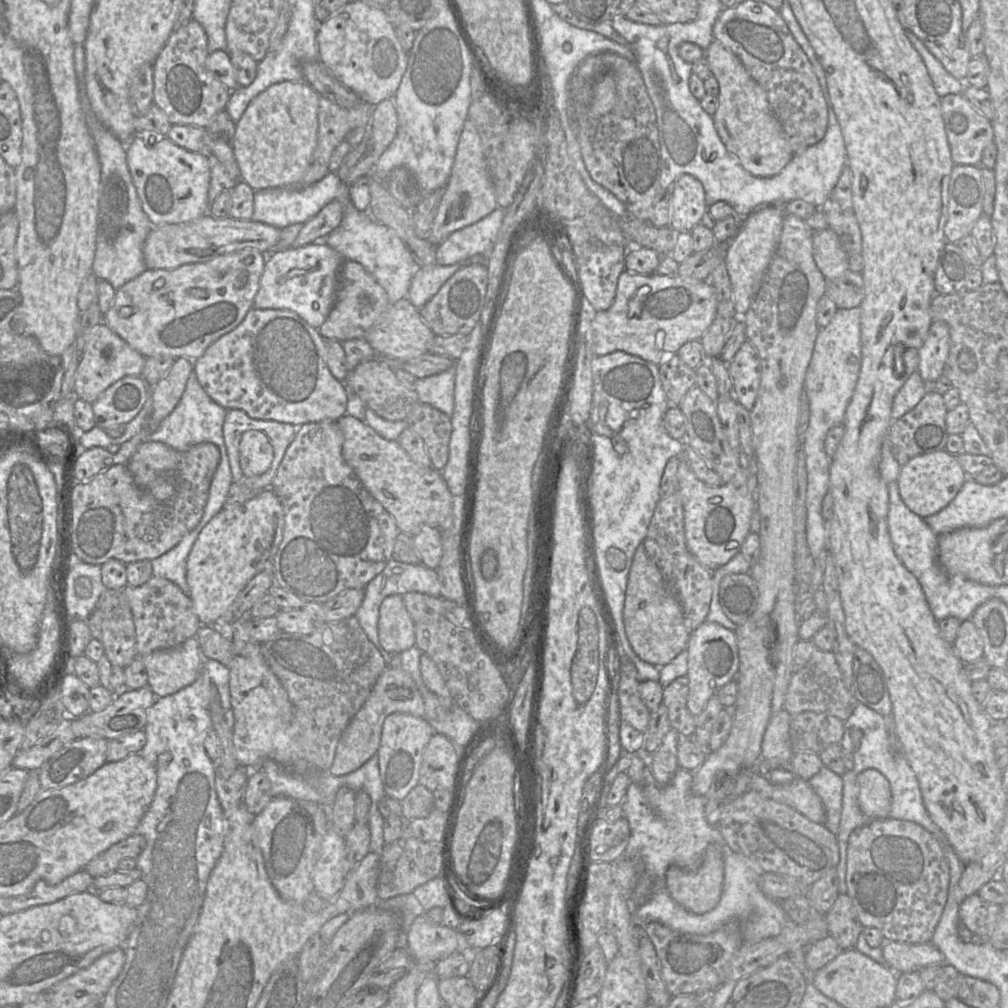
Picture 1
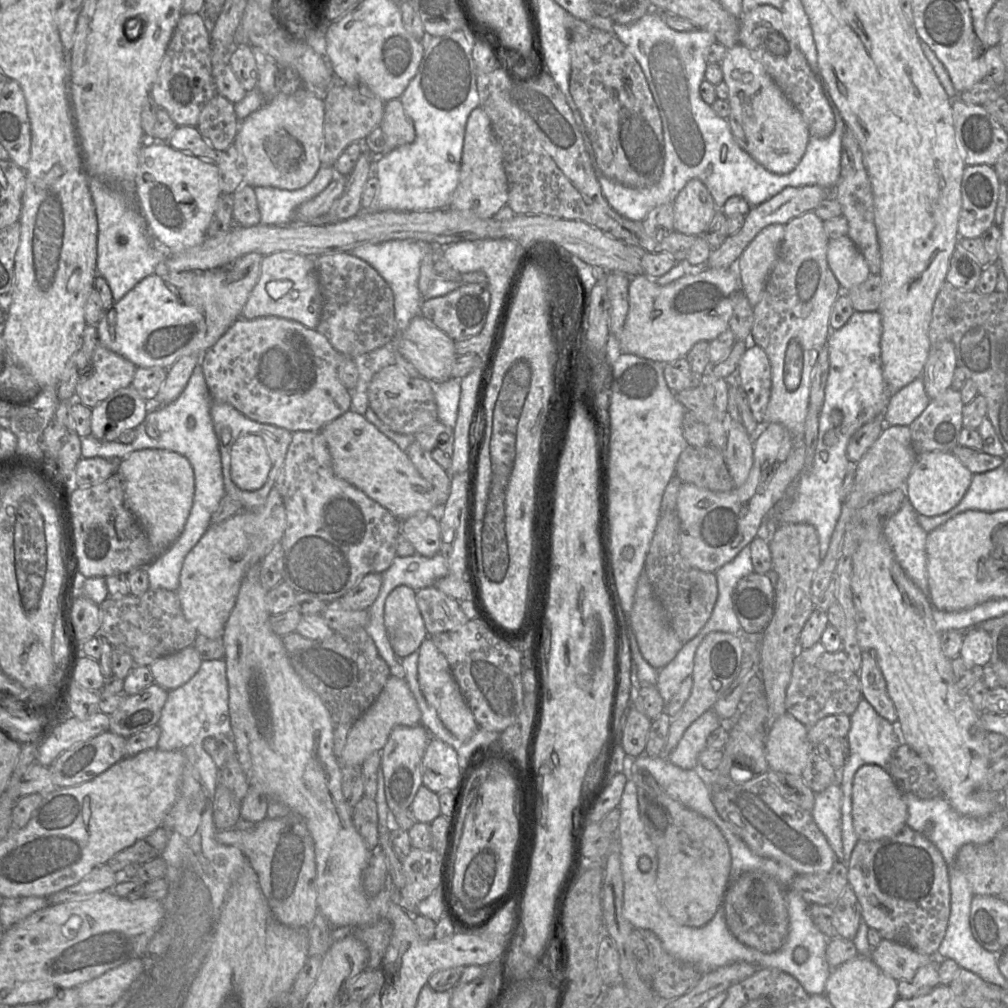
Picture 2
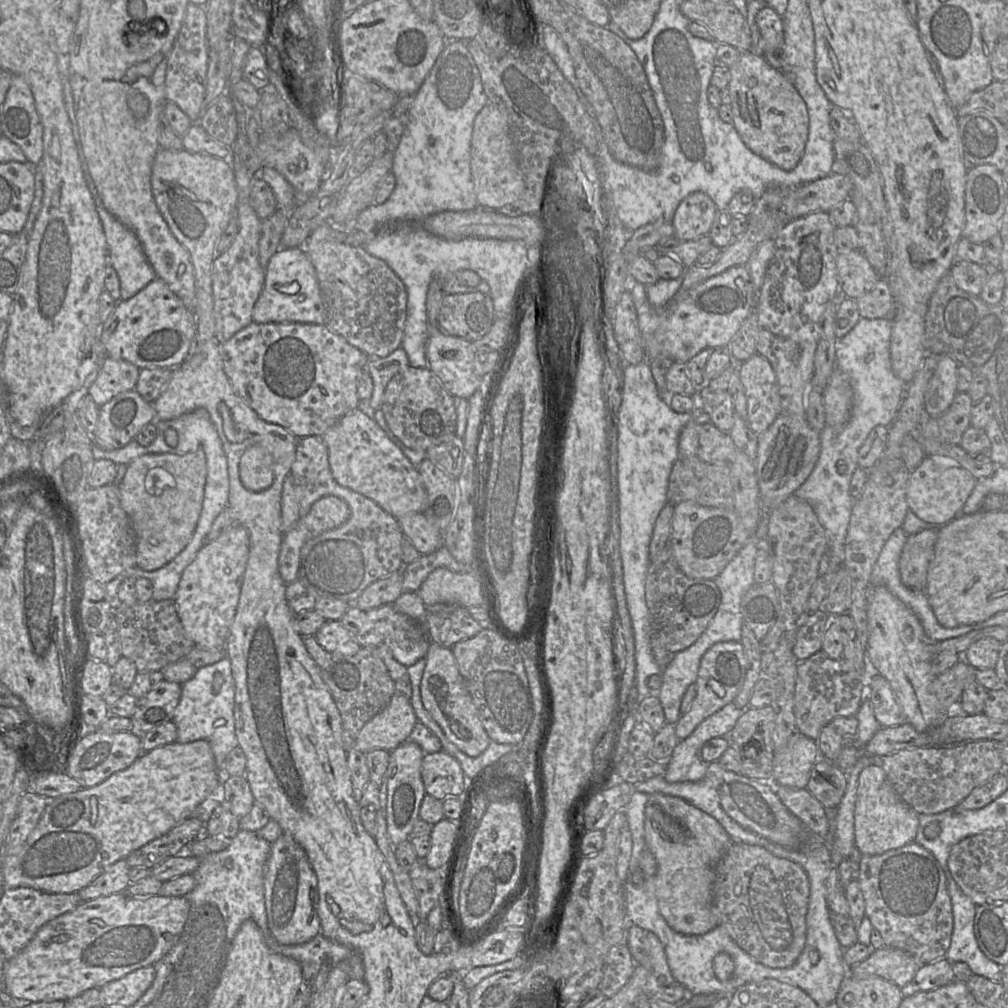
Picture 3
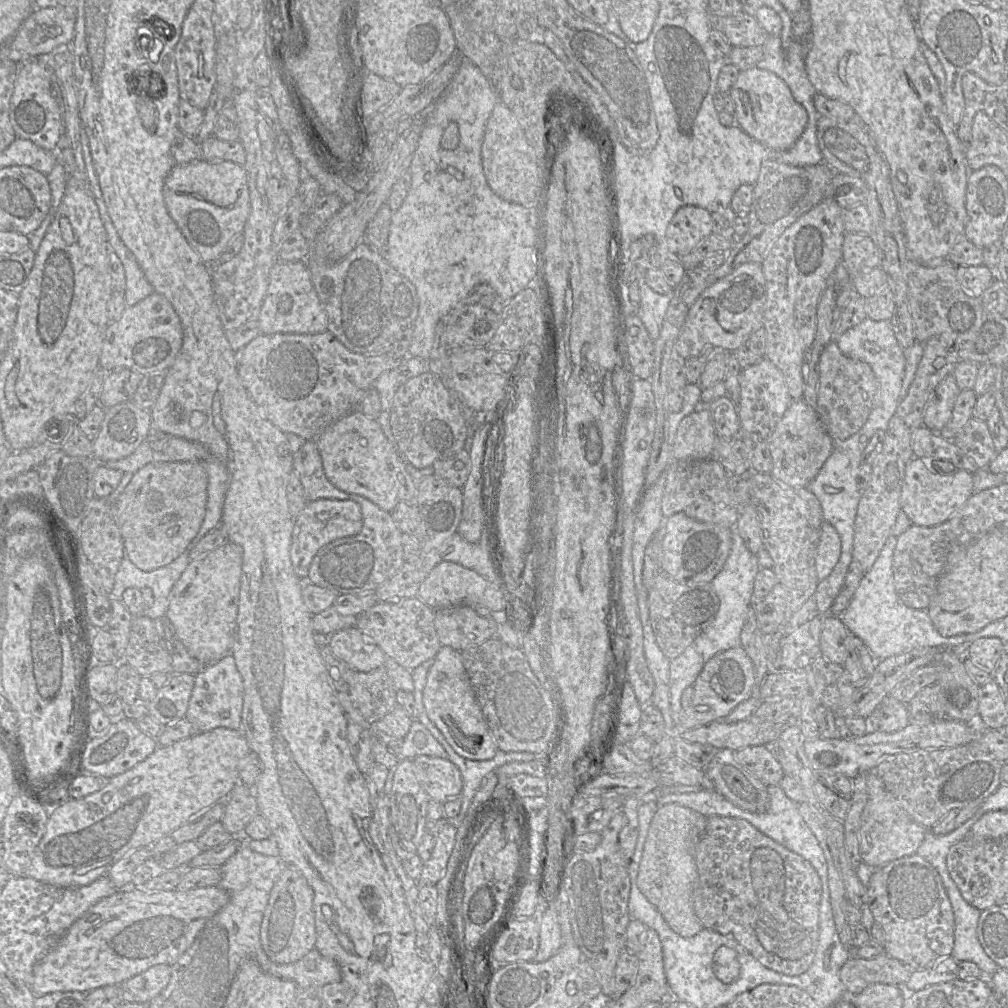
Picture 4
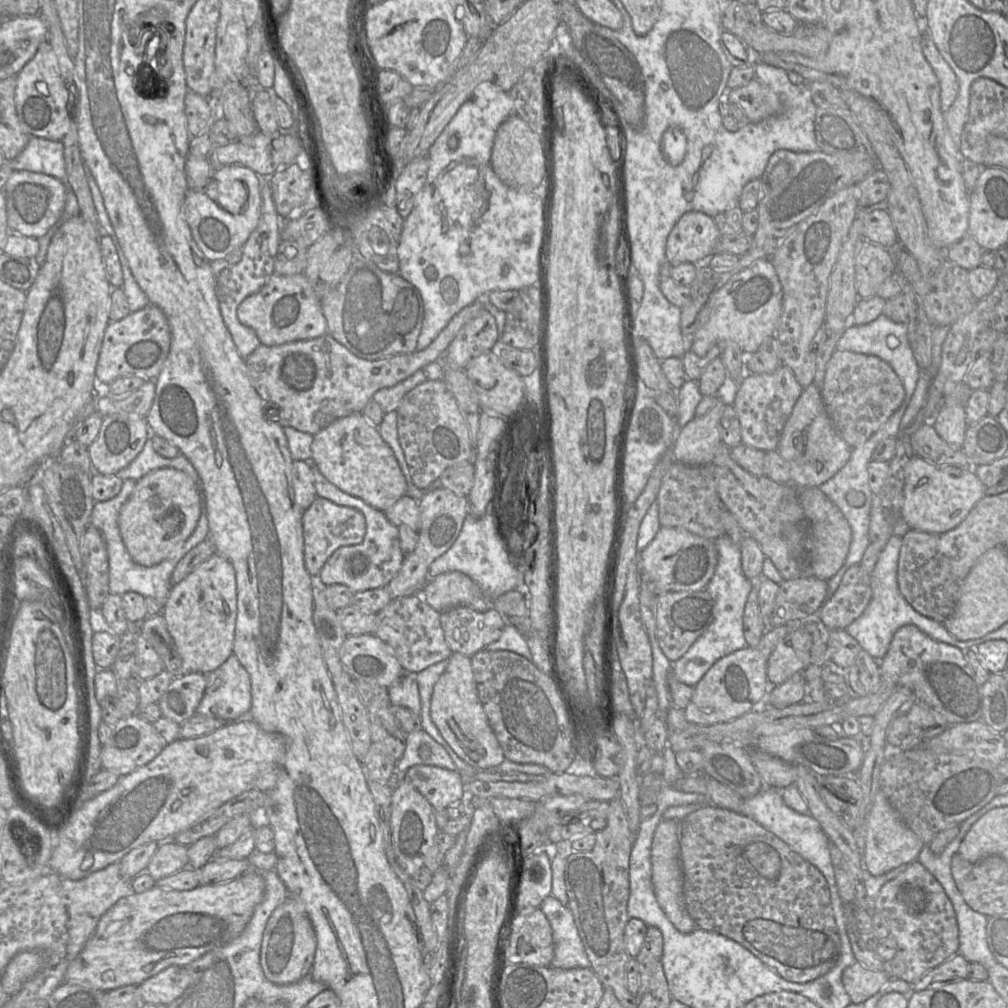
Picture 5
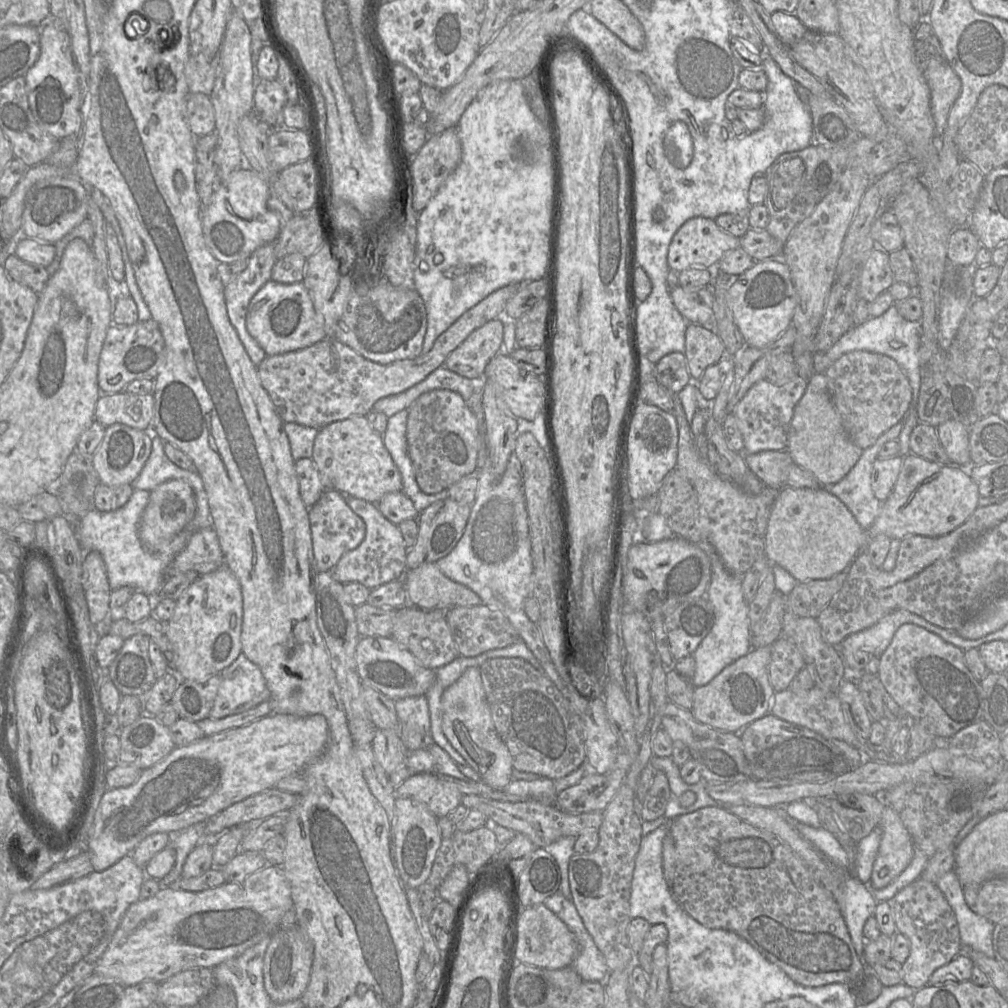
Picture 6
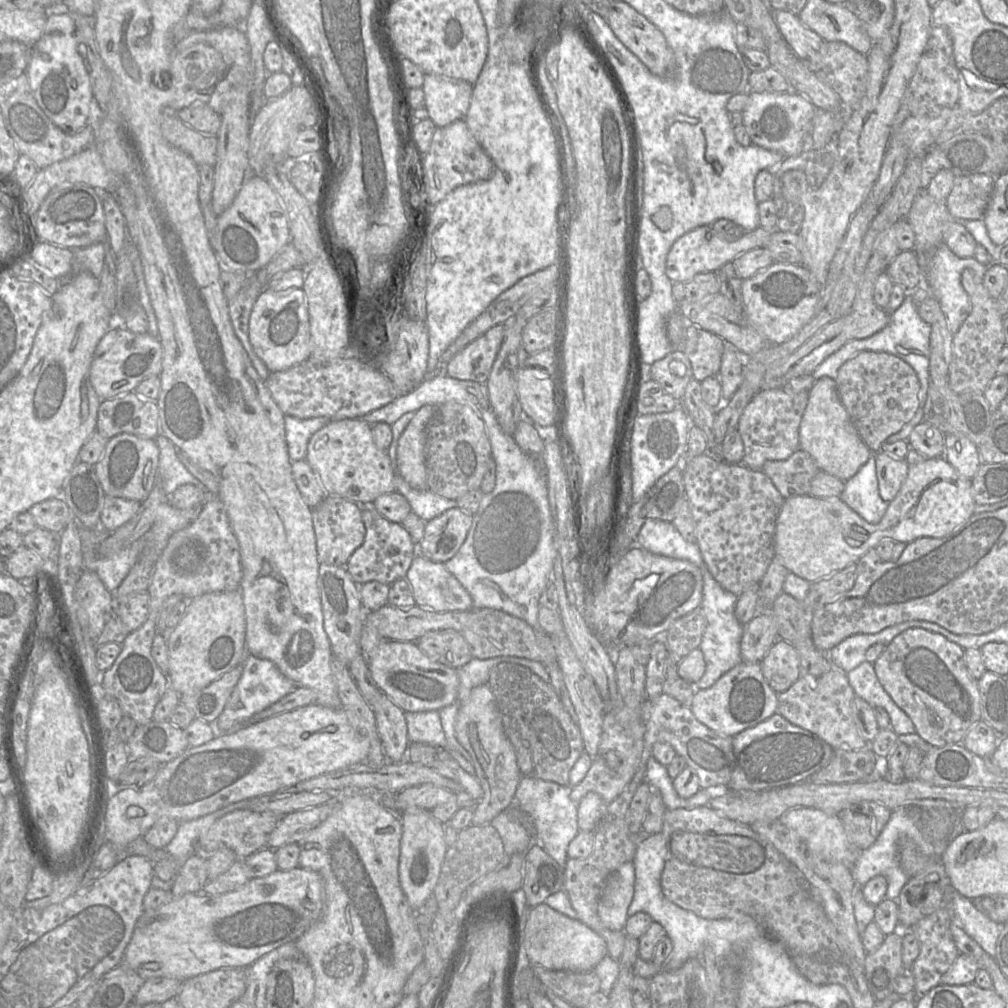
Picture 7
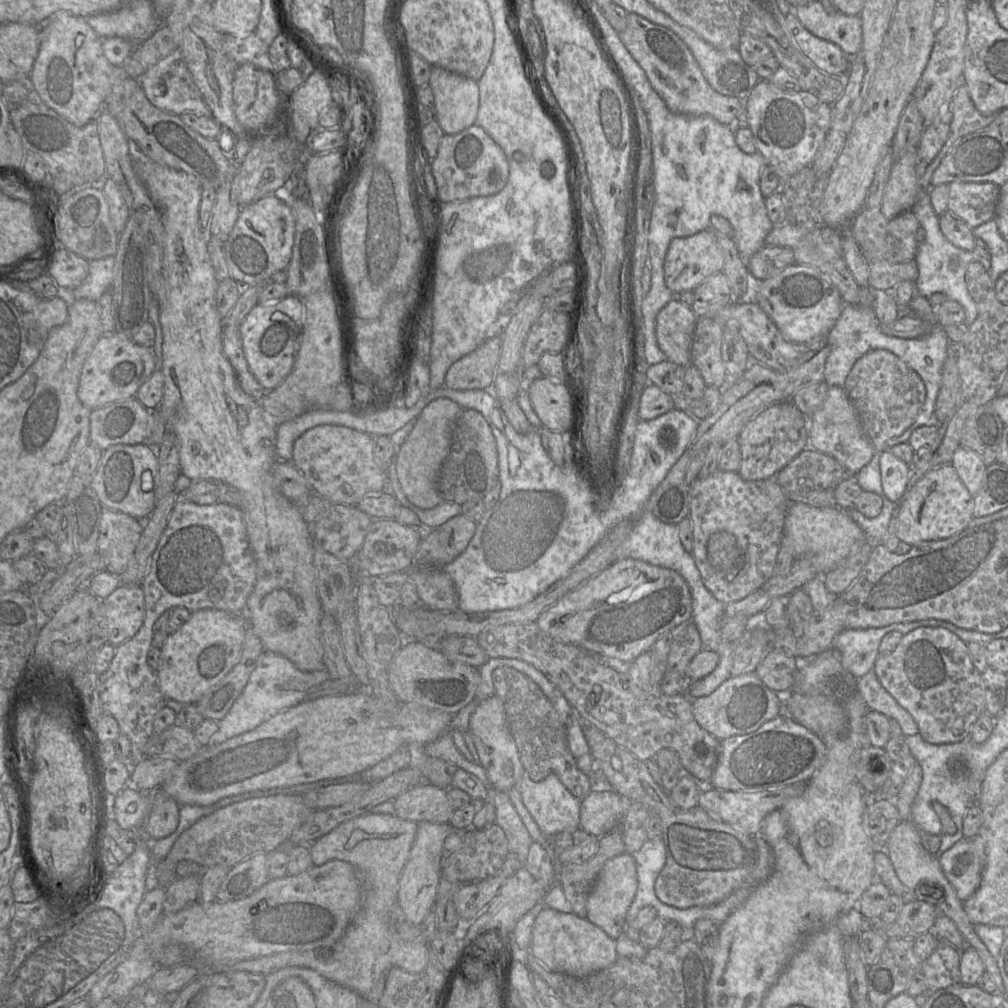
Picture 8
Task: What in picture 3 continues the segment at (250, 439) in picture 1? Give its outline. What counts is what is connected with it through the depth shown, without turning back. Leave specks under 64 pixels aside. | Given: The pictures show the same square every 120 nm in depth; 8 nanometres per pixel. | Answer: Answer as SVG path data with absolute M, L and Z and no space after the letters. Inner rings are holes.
M259 445L247 448L240 459L239 476L249 491L260 492L270 487L274 479L271 454Z

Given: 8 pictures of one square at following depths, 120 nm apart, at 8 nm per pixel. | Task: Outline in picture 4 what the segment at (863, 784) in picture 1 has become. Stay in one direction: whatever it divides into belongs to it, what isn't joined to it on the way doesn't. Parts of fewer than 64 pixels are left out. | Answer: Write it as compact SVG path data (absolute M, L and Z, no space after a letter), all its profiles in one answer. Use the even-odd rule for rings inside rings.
M874 771L868 773L867 792L868 799L860 828L862 861L872 867L882 867L899 858L916 854L929 829L909 817Z

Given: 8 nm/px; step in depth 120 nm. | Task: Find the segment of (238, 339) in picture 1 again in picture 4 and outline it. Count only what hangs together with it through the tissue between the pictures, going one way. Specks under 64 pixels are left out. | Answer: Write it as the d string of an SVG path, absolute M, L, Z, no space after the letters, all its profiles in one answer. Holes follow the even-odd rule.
M328 330L317 334L260 333L235 352L238 374L243 386L257 405L261 416L284 433L295 433L303 439L317 437L343 416L360 410L367 389L385 371L396 367L404 357L388 354L366 356L348 350Z

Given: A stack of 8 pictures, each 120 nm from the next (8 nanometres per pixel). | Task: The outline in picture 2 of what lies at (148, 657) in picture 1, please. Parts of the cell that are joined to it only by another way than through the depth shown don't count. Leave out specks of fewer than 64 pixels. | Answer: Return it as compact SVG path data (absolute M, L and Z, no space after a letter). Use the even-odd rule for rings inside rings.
M192 645L174 654L160 657L150 666L154 683L167 691L187 683L199 670L202 659Z

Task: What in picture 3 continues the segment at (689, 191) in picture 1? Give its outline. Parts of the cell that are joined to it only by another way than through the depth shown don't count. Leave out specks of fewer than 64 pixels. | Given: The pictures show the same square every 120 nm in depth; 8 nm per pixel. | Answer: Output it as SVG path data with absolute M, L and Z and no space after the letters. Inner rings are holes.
M700 191L689 194L674 213L674 237L681 241L690 241L709 235L716 211L715 203L707 194Z

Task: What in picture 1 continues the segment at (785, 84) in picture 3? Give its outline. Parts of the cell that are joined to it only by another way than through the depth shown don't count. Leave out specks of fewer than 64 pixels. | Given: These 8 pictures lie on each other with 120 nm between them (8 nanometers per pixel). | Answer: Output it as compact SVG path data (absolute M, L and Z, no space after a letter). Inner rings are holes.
M714 39L705 49L704 57L719 84L719 105L712 117L725 148L755 177L766 178L779 174L791 161L794 152L770 108L765 90L749 75L739 58L721 42Z

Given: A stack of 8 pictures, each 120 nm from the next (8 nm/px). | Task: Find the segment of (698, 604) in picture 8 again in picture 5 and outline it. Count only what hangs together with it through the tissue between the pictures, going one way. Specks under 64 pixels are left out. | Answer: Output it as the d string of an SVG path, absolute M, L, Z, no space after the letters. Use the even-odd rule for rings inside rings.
M722 535L714 540L714 545L718 556L717 565L705 587L714 601L714 620L690 649L679 660L672 662L672 672L676 679L691 687L698 684L720 658L747 647L743 633L743 616L753 582L742 572L739 544L734 543L729 536Z

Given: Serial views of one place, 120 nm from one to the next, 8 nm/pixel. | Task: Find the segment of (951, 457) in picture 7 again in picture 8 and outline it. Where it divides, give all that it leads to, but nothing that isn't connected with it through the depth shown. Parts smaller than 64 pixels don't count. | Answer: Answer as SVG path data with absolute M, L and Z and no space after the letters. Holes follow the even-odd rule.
M960 445L953 454L951 465L969 493L974 497L981 488L987 467L982 458L975 451Z

